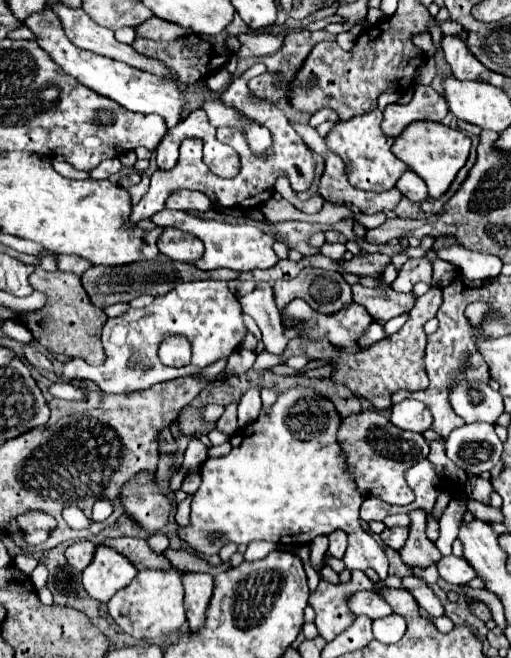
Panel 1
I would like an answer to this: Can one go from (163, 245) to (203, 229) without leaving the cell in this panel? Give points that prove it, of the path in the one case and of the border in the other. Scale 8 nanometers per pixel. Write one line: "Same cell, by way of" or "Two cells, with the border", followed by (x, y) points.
Two cells, with the border (165, 227), (177, 228), (182, 232), (193, 234), (204, 243), (205, 255), (196, 260), (194, 265)

